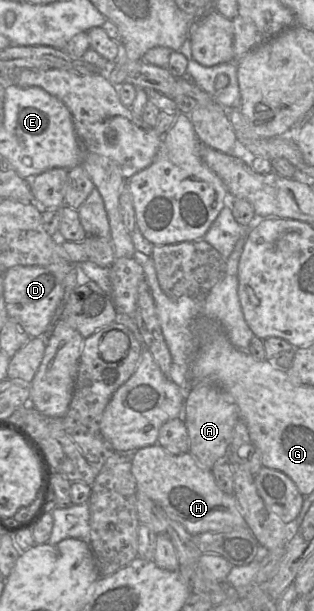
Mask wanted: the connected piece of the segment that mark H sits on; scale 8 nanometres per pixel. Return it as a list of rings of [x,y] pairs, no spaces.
[[[156,443],[134,451],[131,454],[131,464],[137,491],[154,501],[163,509],[168,518],[179,522],[191,535],[204,532],[228,532],[234,528],[247,526],[234,494],[224,493],[217,486],[212,471],[202,467],[190,452],[172,455]]]

